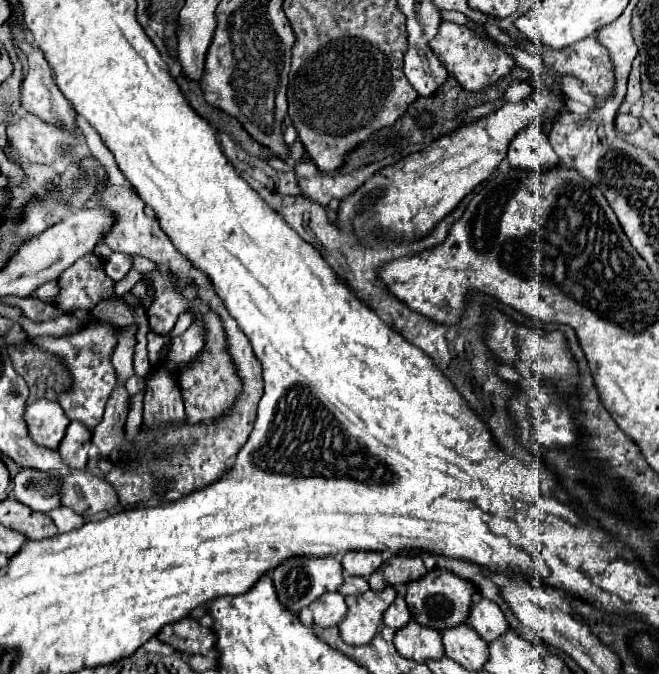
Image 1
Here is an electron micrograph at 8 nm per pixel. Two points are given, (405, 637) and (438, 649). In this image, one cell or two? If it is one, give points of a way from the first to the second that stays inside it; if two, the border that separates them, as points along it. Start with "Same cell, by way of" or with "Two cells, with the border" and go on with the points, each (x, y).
Same cell, by way of (427, 650)

